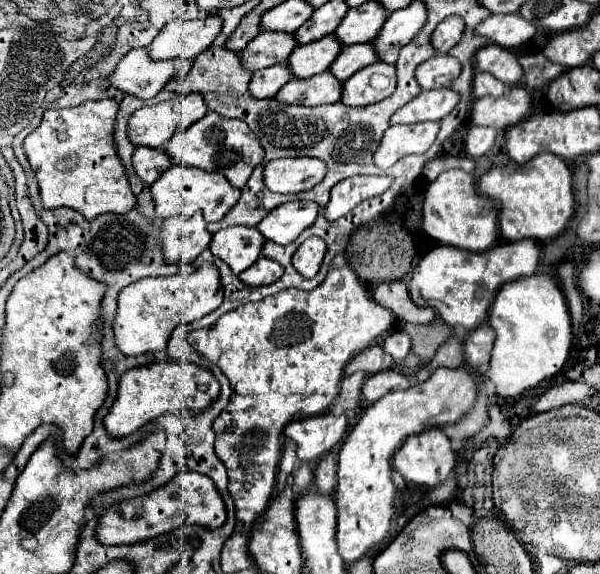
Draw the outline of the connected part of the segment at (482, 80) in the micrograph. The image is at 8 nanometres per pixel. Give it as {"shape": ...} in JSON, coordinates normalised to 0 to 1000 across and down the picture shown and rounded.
{"shape":[[[798,125],[788,136],[788,167],[805,171],[805,167],[838,167],[842,164],[842,146],[832,143],[825,132],[812,125]]]}

